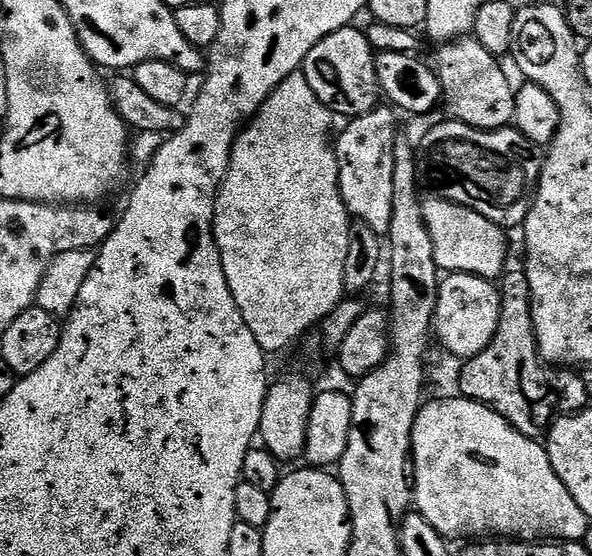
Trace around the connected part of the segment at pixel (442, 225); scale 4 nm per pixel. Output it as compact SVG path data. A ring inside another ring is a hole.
M439 196L423 199L424 224L432 241L432 252L437 267L448 274L473 274L479 278L496 280L505 273L504 233L495 222L486 220L478 212Z

